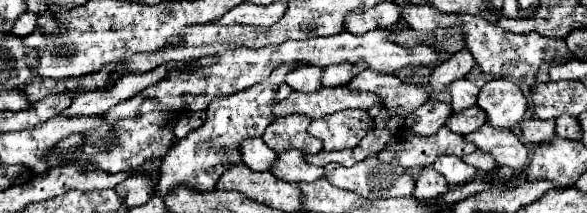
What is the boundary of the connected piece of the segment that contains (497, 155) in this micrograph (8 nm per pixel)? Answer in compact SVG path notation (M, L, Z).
M484 124L464 138L466 142L474 142L480 150L492 154L498 166L510 166L516 174L520 174L530 162L528 148L508 128L494 128Z

